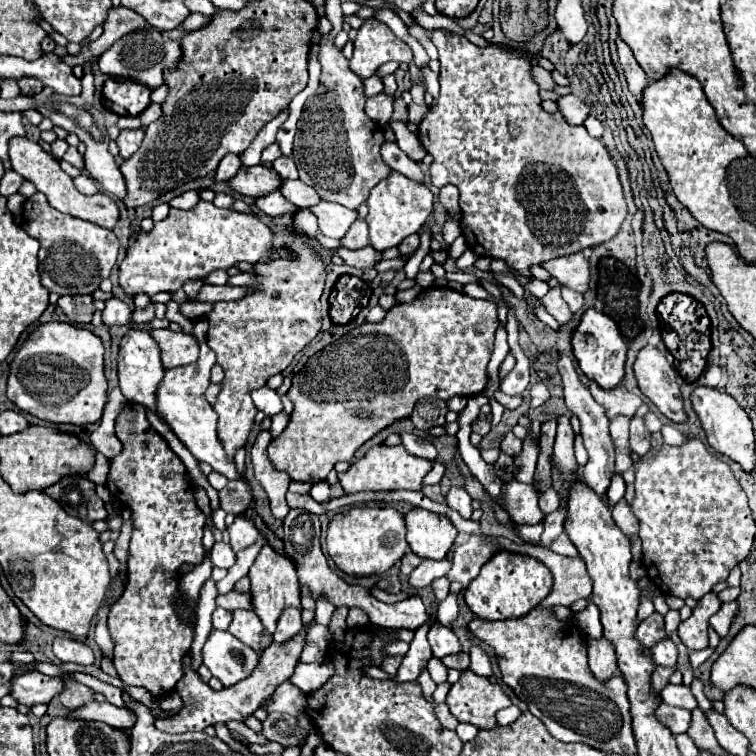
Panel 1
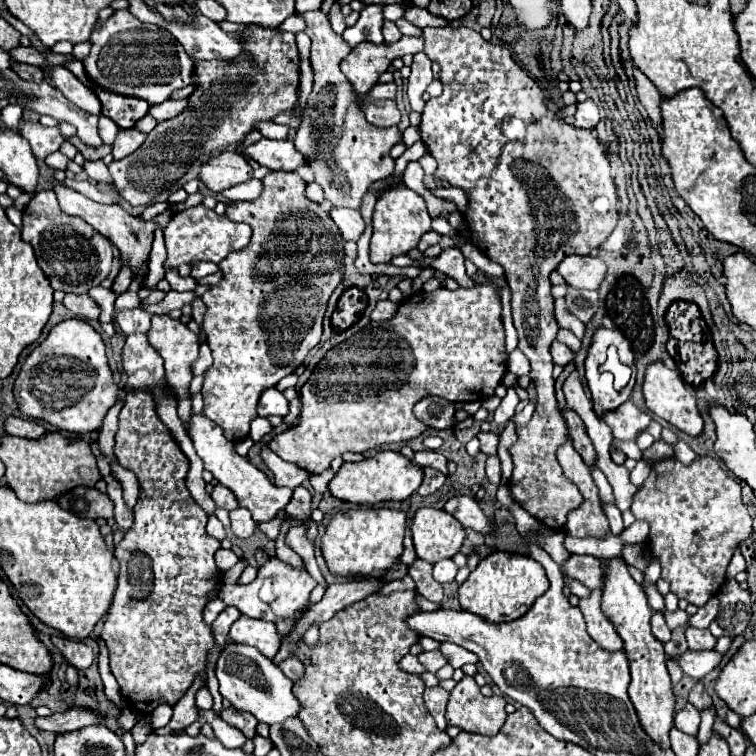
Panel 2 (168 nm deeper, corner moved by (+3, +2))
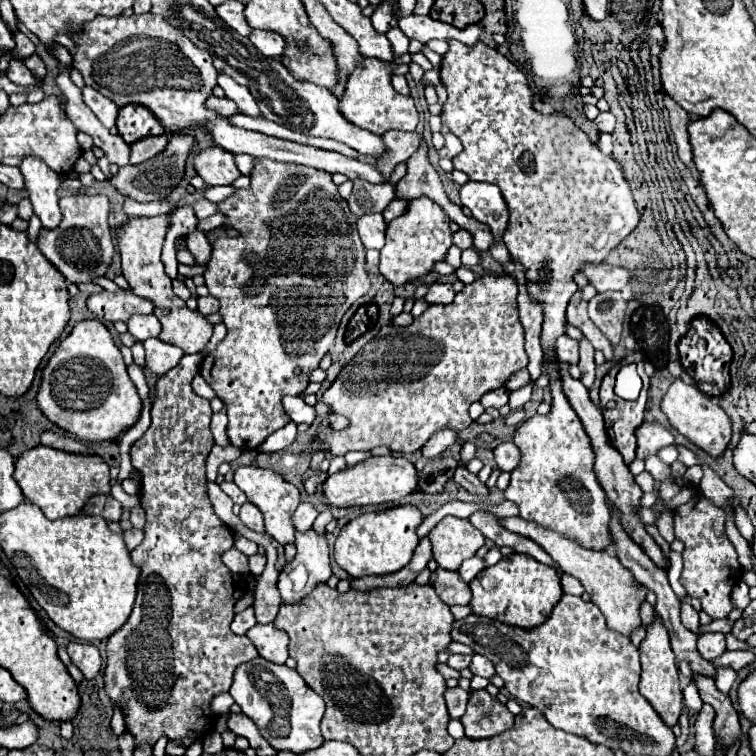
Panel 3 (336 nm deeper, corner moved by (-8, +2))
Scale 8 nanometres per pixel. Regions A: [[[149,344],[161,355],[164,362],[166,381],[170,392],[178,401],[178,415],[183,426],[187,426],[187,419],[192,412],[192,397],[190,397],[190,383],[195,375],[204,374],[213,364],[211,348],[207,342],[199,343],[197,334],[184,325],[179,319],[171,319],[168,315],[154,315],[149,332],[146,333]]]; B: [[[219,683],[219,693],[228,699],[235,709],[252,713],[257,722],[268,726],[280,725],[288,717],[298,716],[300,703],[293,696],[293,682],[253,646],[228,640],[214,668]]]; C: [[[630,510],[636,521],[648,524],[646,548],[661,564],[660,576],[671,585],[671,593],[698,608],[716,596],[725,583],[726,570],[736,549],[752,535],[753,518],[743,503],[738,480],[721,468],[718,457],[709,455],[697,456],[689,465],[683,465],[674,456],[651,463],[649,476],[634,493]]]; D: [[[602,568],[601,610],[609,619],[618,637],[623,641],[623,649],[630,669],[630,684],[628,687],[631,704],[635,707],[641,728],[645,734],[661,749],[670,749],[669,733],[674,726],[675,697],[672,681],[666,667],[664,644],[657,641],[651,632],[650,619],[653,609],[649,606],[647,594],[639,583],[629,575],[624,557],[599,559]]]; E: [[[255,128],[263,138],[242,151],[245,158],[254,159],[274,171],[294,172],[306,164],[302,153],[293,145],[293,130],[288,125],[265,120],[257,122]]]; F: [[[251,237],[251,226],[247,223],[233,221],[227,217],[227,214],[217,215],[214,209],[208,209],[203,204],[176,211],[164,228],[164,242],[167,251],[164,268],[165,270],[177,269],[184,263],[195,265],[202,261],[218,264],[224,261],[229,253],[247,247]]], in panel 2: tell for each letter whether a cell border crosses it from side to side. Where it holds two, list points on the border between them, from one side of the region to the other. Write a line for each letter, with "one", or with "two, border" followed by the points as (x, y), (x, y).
A: two, border (200, 343), (197, 357), (191, 363), (191, 371), (194, 375)
B: one
C: one
D: one
E: two, border (263, 138), (277, 139), (290, 139)
F: one

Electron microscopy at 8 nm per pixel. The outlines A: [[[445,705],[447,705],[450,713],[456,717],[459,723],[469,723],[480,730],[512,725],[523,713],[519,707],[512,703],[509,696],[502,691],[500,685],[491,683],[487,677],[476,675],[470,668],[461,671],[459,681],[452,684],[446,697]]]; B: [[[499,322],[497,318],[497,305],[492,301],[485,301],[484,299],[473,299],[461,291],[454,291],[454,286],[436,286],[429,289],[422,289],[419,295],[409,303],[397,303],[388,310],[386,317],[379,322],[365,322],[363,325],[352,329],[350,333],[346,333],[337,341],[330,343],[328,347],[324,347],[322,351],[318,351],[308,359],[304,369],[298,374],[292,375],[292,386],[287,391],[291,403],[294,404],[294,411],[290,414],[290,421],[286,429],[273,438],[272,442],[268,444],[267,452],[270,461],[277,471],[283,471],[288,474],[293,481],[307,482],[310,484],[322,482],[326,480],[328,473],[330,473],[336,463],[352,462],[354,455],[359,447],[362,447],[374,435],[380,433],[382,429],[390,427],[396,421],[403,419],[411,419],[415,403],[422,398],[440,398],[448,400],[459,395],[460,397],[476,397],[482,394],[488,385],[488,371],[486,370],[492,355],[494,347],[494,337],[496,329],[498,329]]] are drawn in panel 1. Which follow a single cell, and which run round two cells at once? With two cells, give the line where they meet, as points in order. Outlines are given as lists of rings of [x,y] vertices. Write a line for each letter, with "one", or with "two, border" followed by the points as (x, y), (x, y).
A: two, border (512, 704), (505, 706), (495, 715), (497, 725)
B: one

